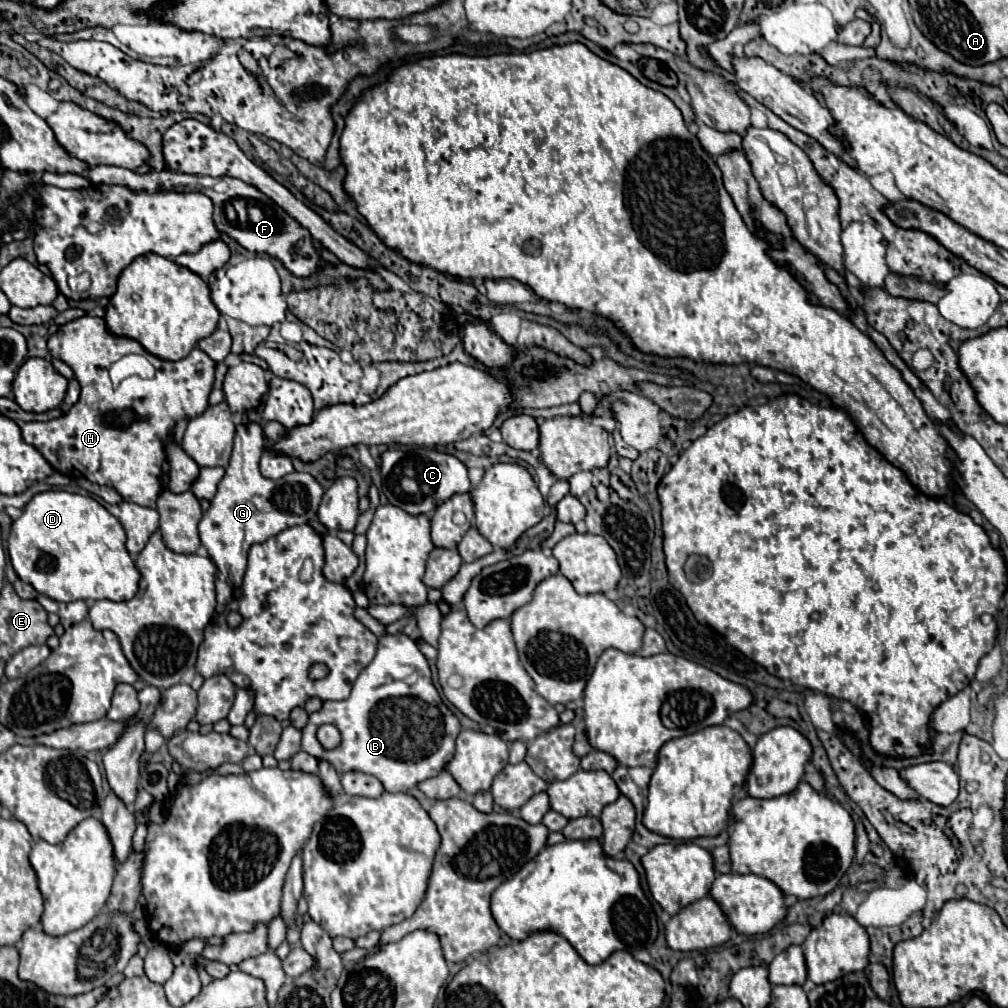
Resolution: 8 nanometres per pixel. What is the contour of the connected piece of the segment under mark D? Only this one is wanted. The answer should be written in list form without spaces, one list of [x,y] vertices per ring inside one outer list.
[[[50,490],[36,494],[24,508],[22,516],[12,522],[10,538],[8,538],[8,554],[10,562],[20,576],[22,582],[32,584],[40,594],[46,594],[58,602],[74,602],[74,600],[112,600],[122,602],[130,600],[138,590],[140,574],[126,552],[126,534],[120,526],[120,520],[112,516],[102,504],[98,504],[90,496],[70,494],[64,490]]]

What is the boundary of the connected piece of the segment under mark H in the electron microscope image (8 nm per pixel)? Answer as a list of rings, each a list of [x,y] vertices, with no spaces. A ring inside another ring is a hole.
[[[82,316],[78,320],[72,320],[64,326],[58,328],[54,336],[48,340],[48,350],[54,358],[66,362],[72,370],[76,380],[80,382],[80,400],[60,418],[48,420],[48,422],[24,422],[22,428],[22,438],[30,446],[34,446],[48,462],[50,466],[64,474],[64,476],[84,476],[90,482],[104,484],[114,488],[126,502],[134,502],[140,506],[150,506],[156,508],[156,498],[162,492],[162,462],[166,460],[166,440],[172,428],[176,426],[178,420],[186,418],[192,420],[200,416],[208,408],[208,398],[212,392],[214,384],[214,368],[216,362],[202,350],[194,348],[186,358],[178,362],[168,362],[160,360],[152,354],[148,354],[136,340],[130,338],[120,338],[112,336],[106,330],[104,318],[92,318],[92,316]],[[126,354],[142,354],[150,360],[150,364],[156,368],[156,376],[152,380],[146,378],[128,378],[122,380],[118,388],[112,388],[110,378],[108,378],[108,368],[114,364],[114,360],[120,360]],[[122,410],[132,410],[138,418],[130,422],[128,428],[116,428],[112,426],[112,418],[120,414]]]

